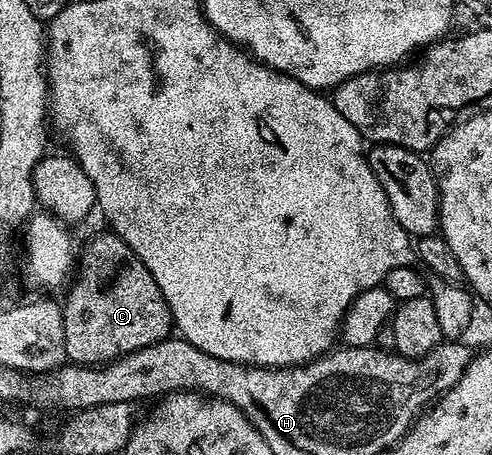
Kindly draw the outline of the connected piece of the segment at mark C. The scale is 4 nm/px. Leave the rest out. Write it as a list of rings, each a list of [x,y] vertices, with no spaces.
[[[113,232],[106,233],[89,239],[81,246],[73,281],[65,290],[67,299],[62,299],[61,302],[66,361],[79,366],[97,367],[108,363],[123,354],[157,344],[173,330],[169,304],[165,304],[165,296],[161,296],[161,288],[157,288],[157,280],[149,276],[149,268],[141,264],[141,260],[131,251],[129,244],[125,244],[125,240],[118,238]]]

